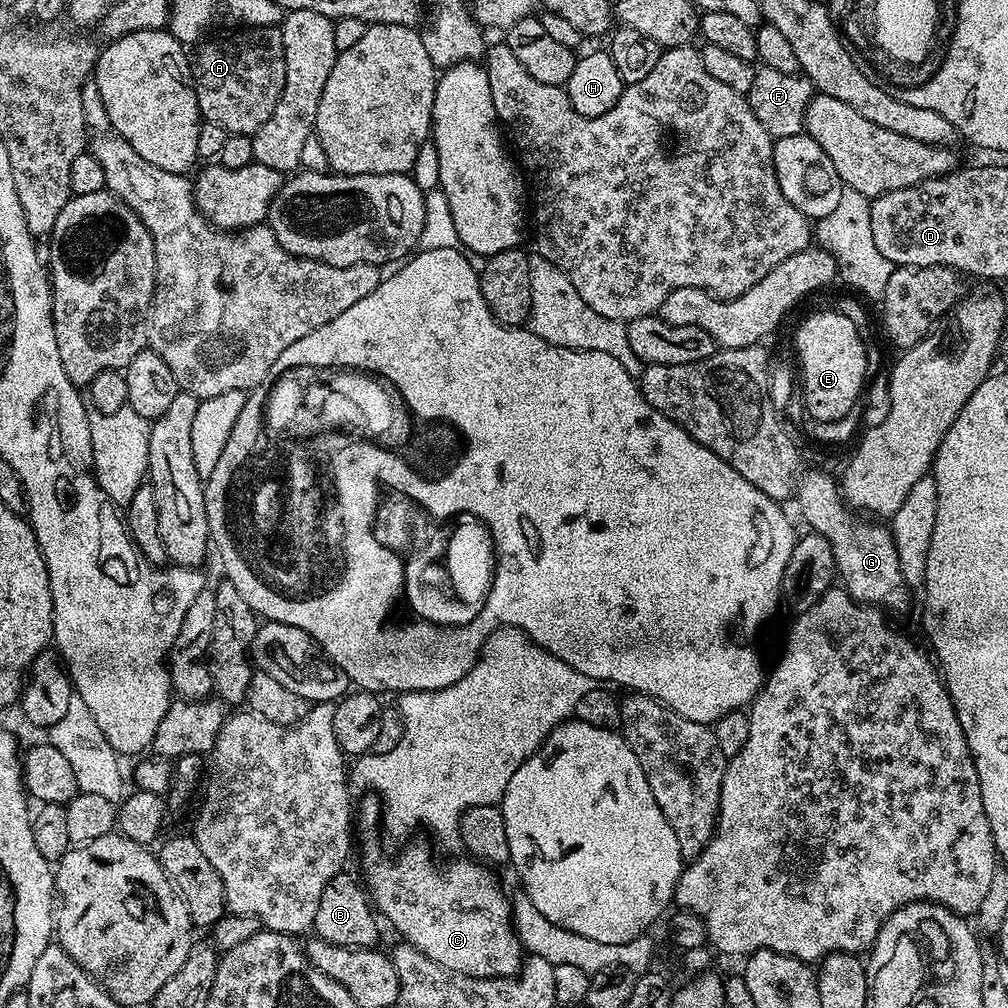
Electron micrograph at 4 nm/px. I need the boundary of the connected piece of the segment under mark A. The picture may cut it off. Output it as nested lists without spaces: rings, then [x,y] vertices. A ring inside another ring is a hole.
[[[241,27],[205,39],[195,45],[190,63],[201,117],[214,122],[214,126],[222,126],[228,135],[252,137],[270,119],[270,114],[274,114],[286,78],[286,58],[279,27]]]

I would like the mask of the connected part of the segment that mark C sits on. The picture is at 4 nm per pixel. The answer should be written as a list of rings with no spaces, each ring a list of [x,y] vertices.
[[[368,840],[364,844],[364,868],[366,870],[363,879],[366,881],[367,891],[370,893],[371,903],[374,905],[375,911],[381,917],[384,916],[401,932],[403,939],[409,944],[413,944],[422,954],[426,954],[434,962],[438,962],[442,966],[446,966],[455,972],[461,972],[467,976],[515,976],[522,967],[522,945],[519,936],[516,935],[516,929],[512,922],[512,905],[509,897],[504,897],[504,892],[500,889],[500,884],[496,881],[496,876],[489,865],[481,862],[473,862],[471,859],[463,858],[464,860],[452,860],[449,864],[435,864],[432,861],[432,852],[424,844],[412,844],[405,852],[400,852],[391,860],[388,856],[383,856],[379,852],[380,848],[374,841]]]

